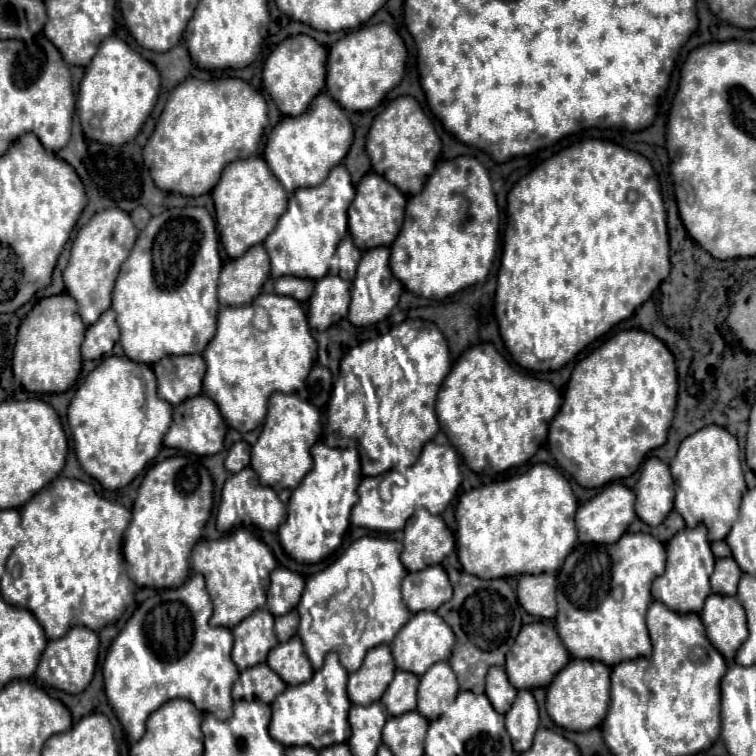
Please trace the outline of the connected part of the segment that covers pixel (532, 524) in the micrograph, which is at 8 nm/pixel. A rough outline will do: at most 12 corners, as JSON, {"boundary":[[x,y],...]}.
{"boundary":[[549,464],[473,488],[459,562],[483,580],[557,572],[577,498]]}

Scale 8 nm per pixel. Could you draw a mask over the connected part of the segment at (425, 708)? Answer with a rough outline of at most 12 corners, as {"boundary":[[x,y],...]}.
{"boundary":[[447,662],[421,676],[417,712],[437,720],[455,700],[459,684]]}

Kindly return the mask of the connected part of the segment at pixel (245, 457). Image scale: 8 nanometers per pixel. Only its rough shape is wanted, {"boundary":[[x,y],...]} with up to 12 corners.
{"boundary":[[235,442],[225,458],[229,472],[249,466],[251,446]]}

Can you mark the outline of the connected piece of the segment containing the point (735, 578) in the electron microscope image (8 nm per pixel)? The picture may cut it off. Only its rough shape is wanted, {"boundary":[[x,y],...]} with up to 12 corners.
{"boundary":[[717,558],[711,574],[715,594],[735,596],[741,568],[733,558]]}

